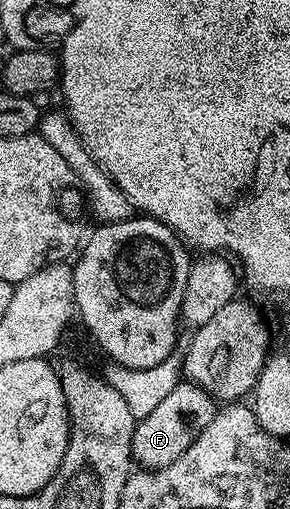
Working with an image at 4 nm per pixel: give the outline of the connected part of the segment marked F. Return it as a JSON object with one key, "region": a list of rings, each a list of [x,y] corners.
{"region":[[[179,381],[163,400],[144,419],[135,424],[131,442],[131,458],[140,468],[148,471],[160,471],[165,465],[173,465],[181,453],[193,445],[196,437],[213,421],[217,410],[217,400],[206,389],[190,381]]]}

